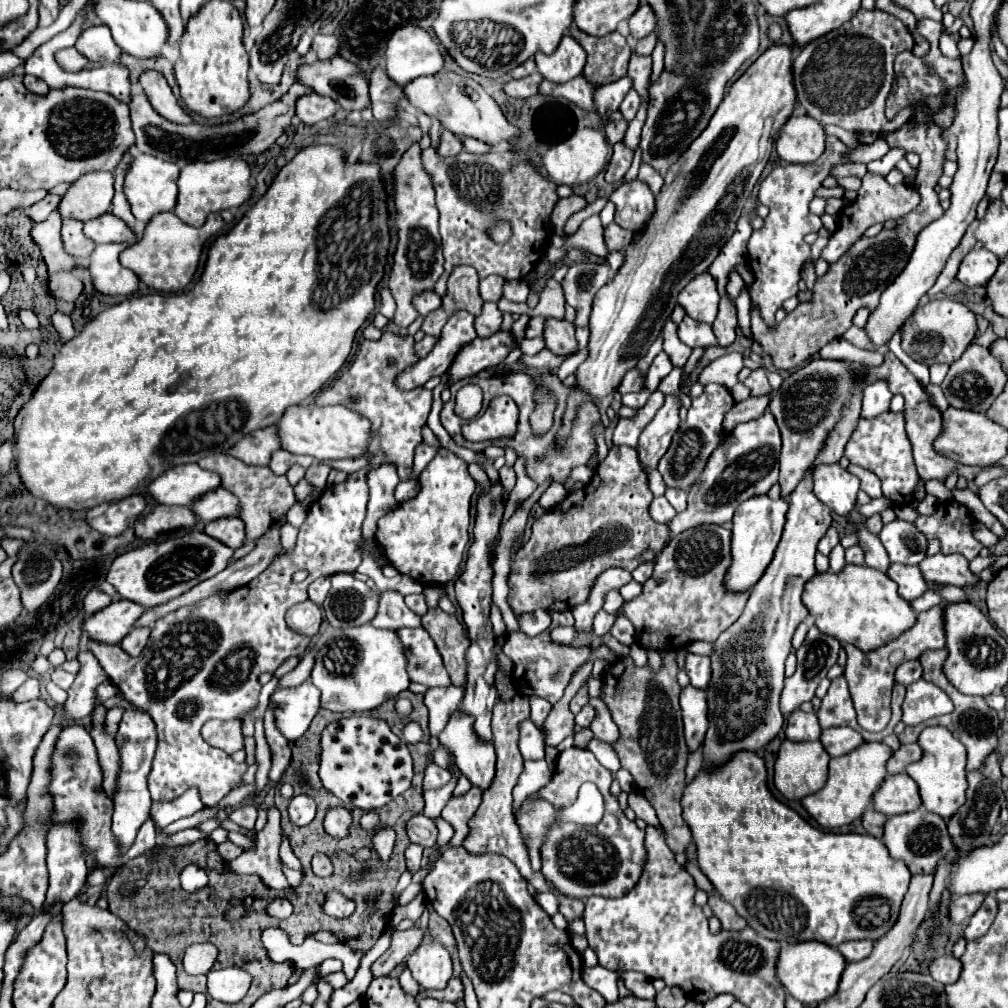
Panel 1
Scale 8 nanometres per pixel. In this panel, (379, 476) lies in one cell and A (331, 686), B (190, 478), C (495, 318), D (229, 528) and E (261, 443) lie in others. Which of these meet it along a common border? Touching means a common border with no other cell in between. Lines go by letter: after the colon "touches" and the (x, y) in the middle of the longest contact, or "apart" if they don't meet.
A: apart
B: apart
C: apart
D: apart
E: apart

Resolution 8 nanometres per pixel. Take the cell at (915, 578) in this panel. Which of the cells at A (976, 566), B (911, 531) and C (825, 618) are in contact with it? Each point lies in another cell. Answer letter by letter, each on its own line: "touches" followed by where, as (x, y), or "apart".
A: apart
B: touches (904, 563)
C: touches (896, 586)

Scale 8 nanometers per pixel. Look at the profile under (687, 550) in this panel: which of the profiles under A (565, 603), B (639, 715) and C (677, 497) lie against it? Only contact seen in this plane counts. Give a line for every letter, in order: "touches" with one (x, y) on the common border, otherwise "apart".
A: touches (662, 549)
B: touches (668, 650)
C: apart

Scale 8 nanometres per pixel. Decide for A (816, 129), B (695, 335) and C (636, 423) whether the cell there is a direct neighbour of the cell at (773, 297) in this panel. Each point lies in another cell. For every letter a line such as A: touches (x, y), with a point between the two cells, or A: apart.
A: touches (812, 161)
B: apart
C: apart

